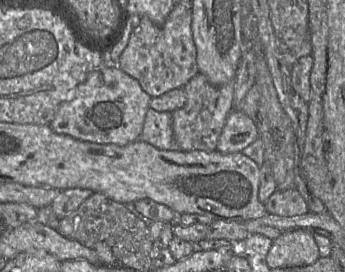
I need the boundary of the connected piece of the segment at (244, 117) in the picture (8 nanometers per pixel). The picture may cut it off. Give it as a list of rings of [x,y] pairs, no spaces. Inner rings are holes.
[[[234,109],[227,117],[216,149],[224,154],[242,152],[258,138],[255,122],[243,111]]]

